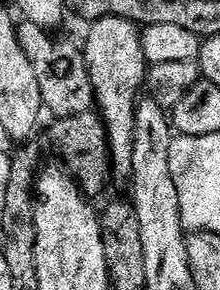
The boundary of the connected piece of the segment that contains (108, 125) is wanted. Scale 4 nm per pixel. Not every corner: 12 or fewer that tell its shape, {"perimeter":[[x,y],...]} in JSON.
{"perimeter":[[90,26],[83,53],[114,179],[133,177],[146,85],[141,30]]}

